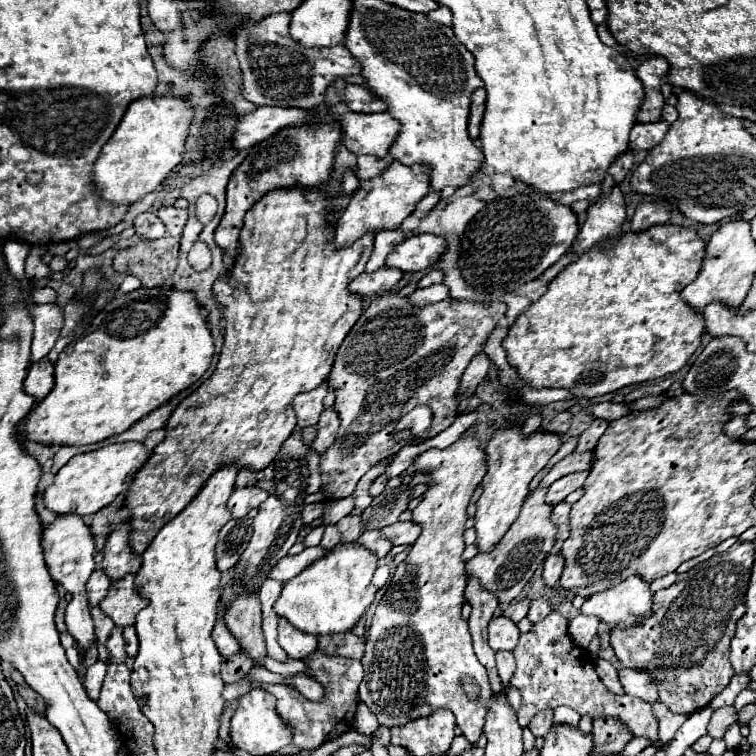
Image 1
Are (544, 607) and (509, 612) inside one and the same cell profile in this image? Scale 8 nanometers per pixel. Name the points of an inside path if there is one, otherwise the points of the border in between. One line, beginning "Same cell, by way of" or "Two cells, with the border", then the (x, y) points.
Two cells, with the border (527, 617), (531, 599)

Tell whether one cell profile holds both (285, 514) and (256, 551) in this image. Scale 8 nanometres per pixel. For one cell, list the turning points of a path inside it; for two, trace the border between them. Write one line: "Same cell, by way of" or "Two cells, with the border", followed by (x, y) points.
Same cell, by way of (278, 518)

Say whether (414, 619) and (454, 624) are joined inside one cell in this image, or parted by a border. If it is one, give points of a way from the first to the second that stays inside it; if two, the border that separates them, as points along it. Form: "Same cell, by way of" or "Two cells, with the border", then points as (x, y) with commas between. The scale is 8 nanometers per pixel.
Same cell, by way of (434, 621)

